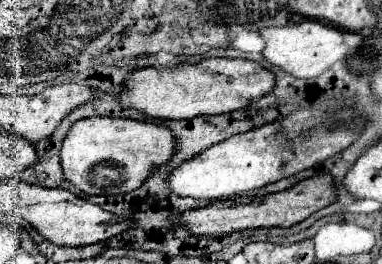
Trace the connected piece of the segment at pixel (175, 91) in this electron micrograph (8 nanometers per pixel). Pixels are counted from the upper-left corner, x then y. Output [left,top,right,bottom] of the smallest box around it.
[121,59,275,119]

